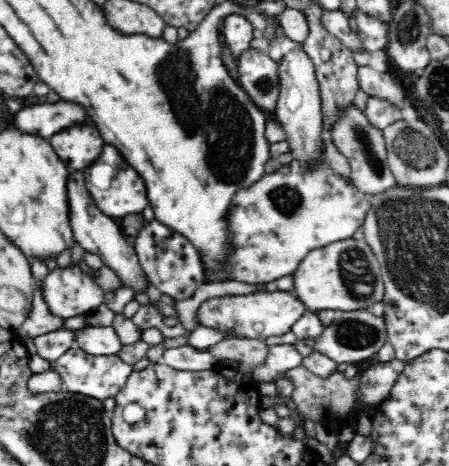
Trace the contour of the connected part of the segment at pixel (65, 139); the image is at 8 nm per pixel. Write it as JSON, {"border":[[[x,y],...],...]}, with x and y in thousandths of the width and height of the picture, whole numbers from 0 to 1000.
{"border":[[[156,273],[111,294],[111,307],[156,367],[205,356],[232,315],[232,298],[209,273]]]}

